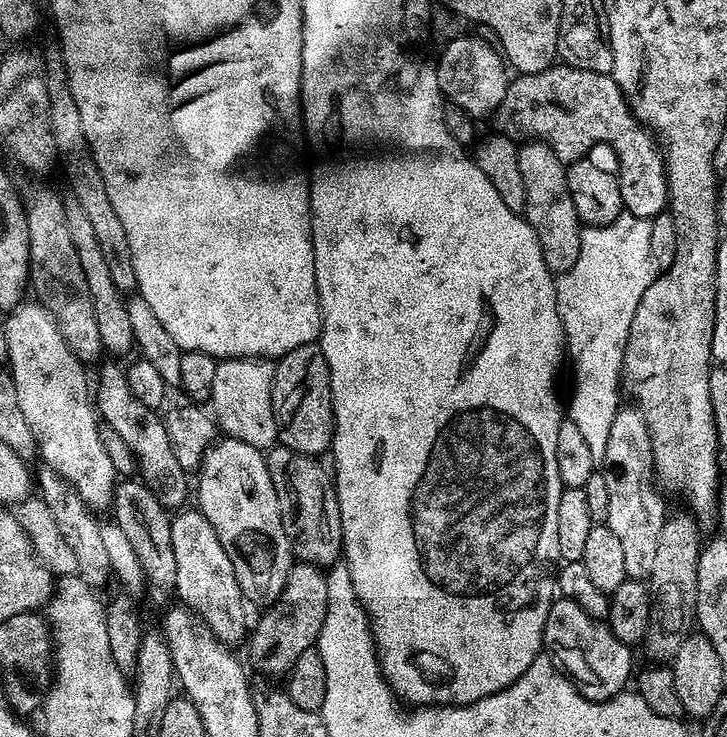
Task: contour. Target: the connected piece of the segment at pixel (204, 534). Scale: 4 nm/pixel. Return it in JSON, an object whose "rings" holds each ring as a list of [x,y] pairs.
{"rings":[[[199,509],[185,510],[171,519],[170,538],[174,542],[176,567],[174,591],[180,595],[179,603],[199,614],[221,642],[236,646],[240,639],[241,643],[249,635],[250,620],[248,624],[249,609],[238,586],[238,578],[234,578],[234,566],[230,566],[230,558],[226,558],[226,550],[222,550],[214,526],[206,521]]]}

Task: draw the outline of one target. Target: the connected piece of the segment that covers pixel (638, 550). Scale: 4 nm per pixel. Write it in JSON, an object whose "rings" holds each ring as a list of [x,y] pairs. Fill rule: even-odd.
{"rings":[[[635,406],[621,407],[614,420],[610,422],[610,436],[606,438],[602,471],[609,502],[606,523],[610,530],[614,530],[622,546],[626,574],[629,578],[647,577],[650,566],[654,566],[658,530],[664,524],[666,510],[663,500],[665,497],[658,491],[652,471],[652,447],[648,427]]]}

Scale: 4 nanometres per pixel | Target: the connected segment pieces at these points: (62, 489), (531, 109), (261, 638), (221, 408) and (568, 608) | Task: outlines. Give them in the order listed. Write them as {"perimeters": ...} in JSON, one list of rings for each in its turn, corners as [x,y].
{"perimeters":[[[[40,467],[36,472],[36,486],[38,496],[44,500],[50,514],[54,514],[54,522],[58,522],[58,530],[62,530],[62,538],[66,538],[66,543],[70,550],[74,550],[74,558],[78,558],[77,573],[81,580],[85,580],[93,589],[100,590],[107,580],[113,575],[109,555],[106,554],[104,541],[101,540],[101,521],[96,520],[97,513],[89,508],[86,502],[52,468]]],[[[556,62],[545,72],[517,75],[509,83],[506,98],[502,98],[502,102],[496,107],[495,120],[497,133],[510,136],[517,142],[539,142],[550,146],[550,150],[554,150],[554,154],[558,154],[558,158],[565,162],[585,159],[595,144],[609,144],[616,151],[616,160],[620,163],[616,181],[629,214],[638,218],[651,218],[668,208],[668,179],[664,169],[663,151],[657,137],[632,113],[627,98],[611,74],[578,70],[569,64]]],[[[293,563],[286,574],[286,586],[272,604],[263,609],[264,617],[255,621],[247,637],[248,656],[260,672],[268,676],[283,677],[292,664],[307,648],[315,645],[320,633],[320,623],[326,616],[326,575],[315,564]]],[[[268,358],[221,360],[214,370],[210,411],[216,427],[227,439],[246,442],[267,450],[278,441],[278,422],[272,405],[272,379],[276,373],[273,361]]],[[[553,599],[546,614],[543,651],[588,700],[608,700],[629,687],[634,676],[629,645],[618,642],[604,620],[595,620],[578,602]]]]}

